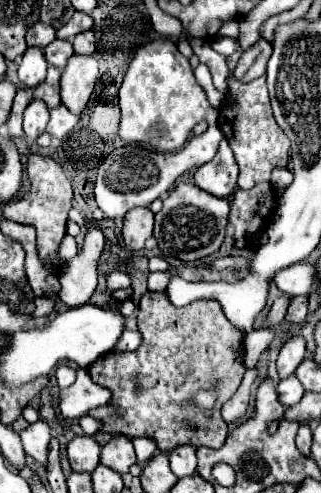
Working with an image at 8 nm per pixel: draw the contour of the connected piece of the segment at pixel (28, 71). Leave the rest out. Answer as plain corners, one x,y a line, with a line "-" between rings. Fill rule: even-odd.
27,48
19,64
19,80
27,88
35,88
47,76
47,60
41,48

